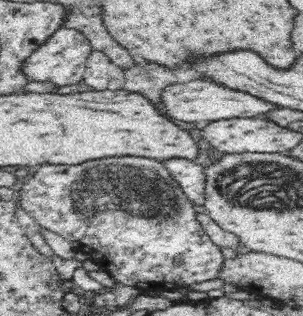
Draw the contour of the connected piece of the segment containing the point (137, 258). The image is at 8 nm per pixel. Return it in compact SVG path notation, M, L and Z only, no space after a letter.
M110 156L110 158L100 158L100 160L88 160L82 164L41 164L31 170L31 174L19 185L20 206L35 220L35 223L44 230L56 234L68 240L77 247L77 250L89 252L94 257L98 256L106 261L109 274L115 279L144 290L158 291L160 289L175 289L181 286L194 284L196 282L206 282L216 278L216 274L222 266L223 256L220 247L215 246L210 238L200 227L196 220L195 211L191 203L172 175L164 168L162 162L144 158L144 156Z

